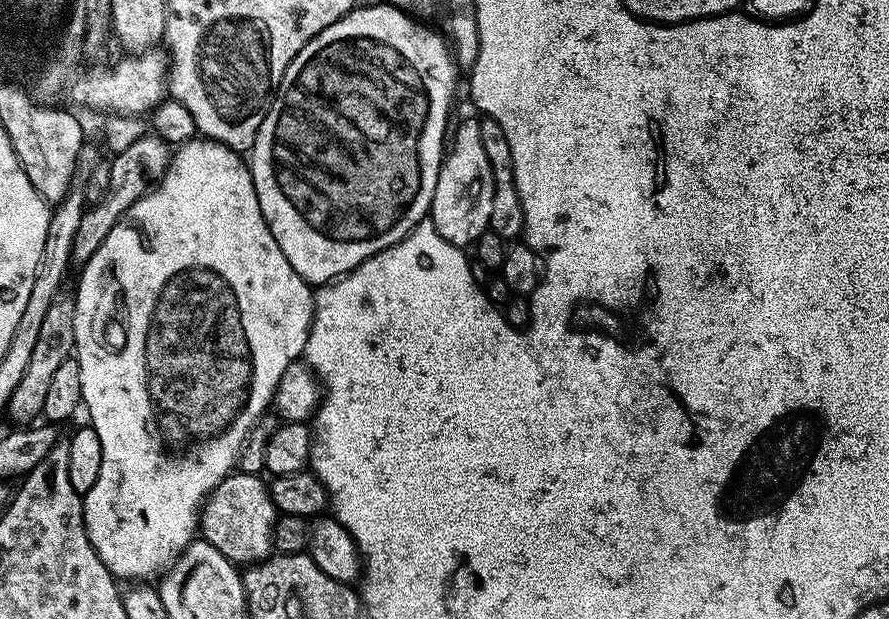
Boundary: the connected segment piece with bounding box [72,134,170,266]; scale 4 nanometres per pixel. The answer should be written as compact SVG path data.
M145 134L131 143L126 150L113 155L110 160L110 190L106 190L106 198L102 202L91 205L82 214L82 222L78 225L77 234L74 237L72 259L77 265L82 266L106 242L106 234L118 226L118 218L138 202L147 192L160 183L166 174L170 159L170 145L162 137L155 134Z

